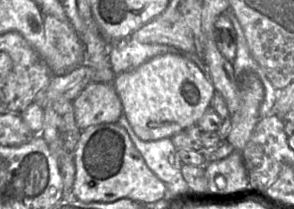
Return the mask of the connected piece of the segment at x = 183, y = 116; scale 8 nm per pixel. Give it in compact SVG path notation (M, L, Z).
M162 54L153 57L134 70L115 75L112 82L121 103L122 113L127 118L135 134L143 141L172 138L176 133L191 125L196 125L216 92L210 76L206 77L190 59L176 54Z

